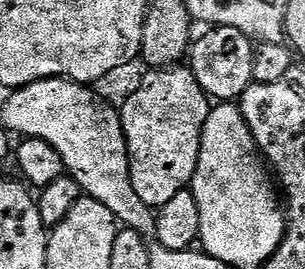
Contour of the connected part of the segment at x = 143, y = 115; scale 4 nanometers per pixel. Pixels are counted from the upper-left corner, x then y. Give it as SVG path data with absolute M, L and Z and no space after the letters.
M188 66L153 69L148 74L145 84L138 91L131 92L129 100L123 105L120 104L119 110L127 141L131 185L135 185L135 193L139 193L139 201L146 208L159 209L167 205L167 201L171 201L175 193L186 190L192 184L193 174L199 161L203 125L211 110L211 100Z

